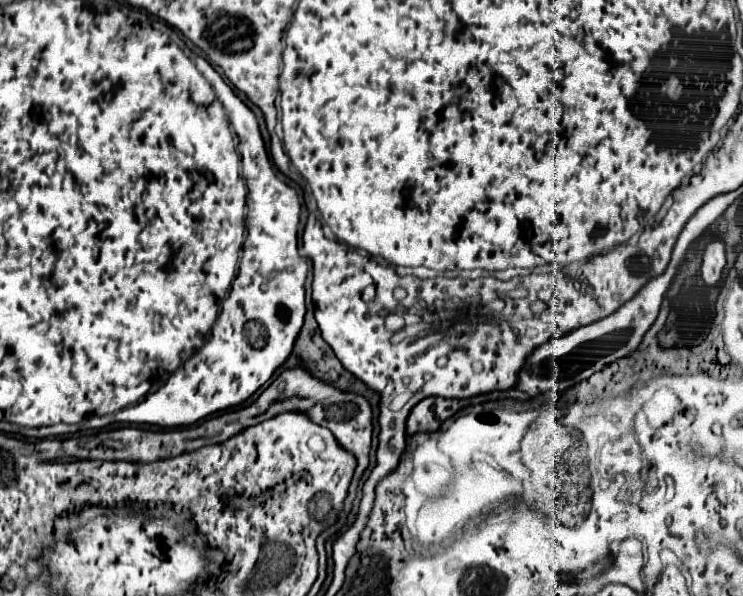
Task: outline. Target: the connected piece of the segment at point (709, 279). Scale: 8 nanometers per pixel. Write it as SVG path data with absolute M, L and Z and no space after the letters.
M722 240L708 242L704 248L704 256L702 256L702 278L704 278L704 282L708 286L714 286L720 280L724 266L726 266L724 242Z

